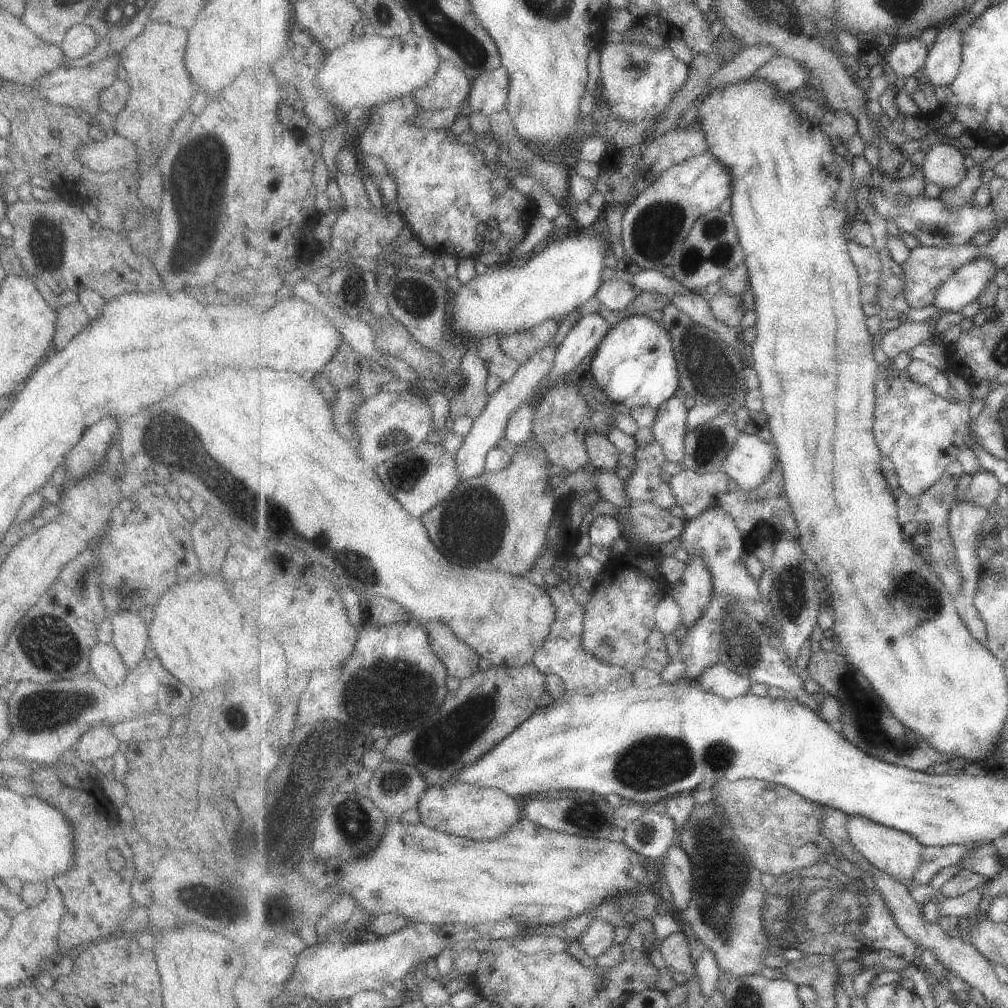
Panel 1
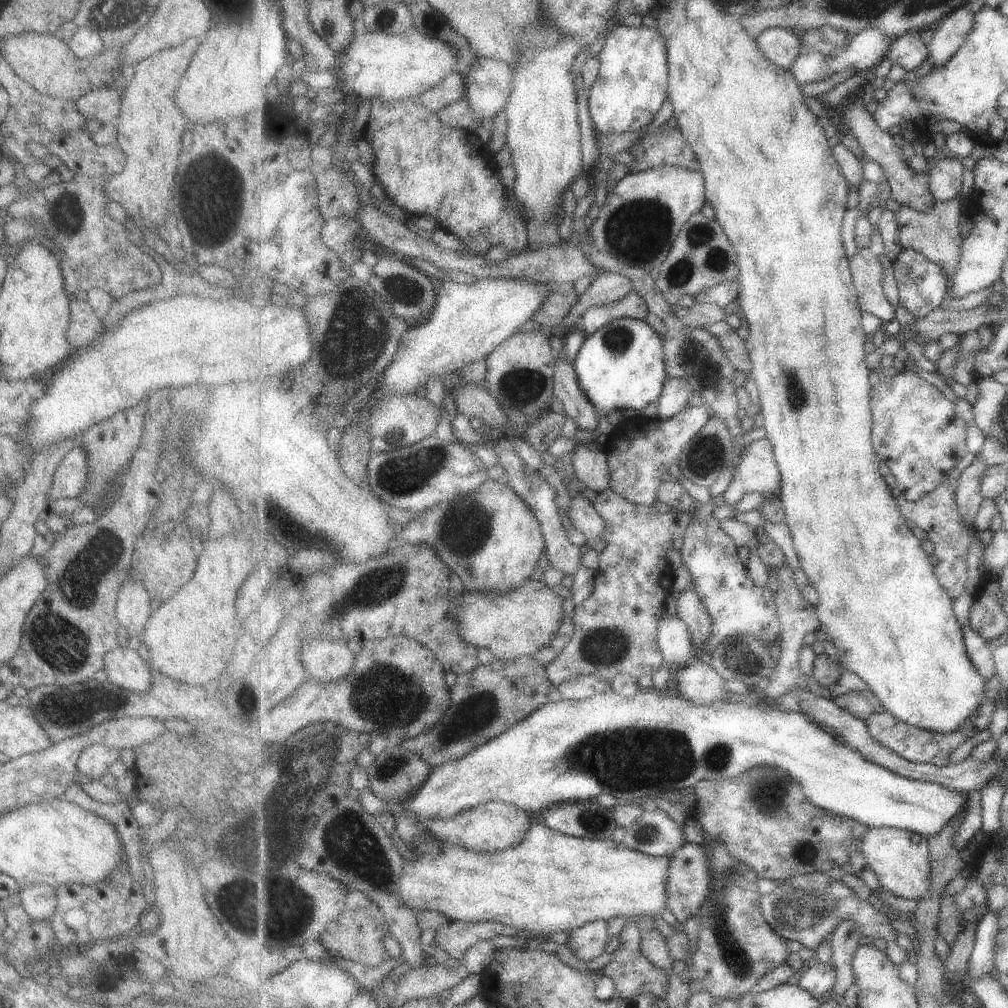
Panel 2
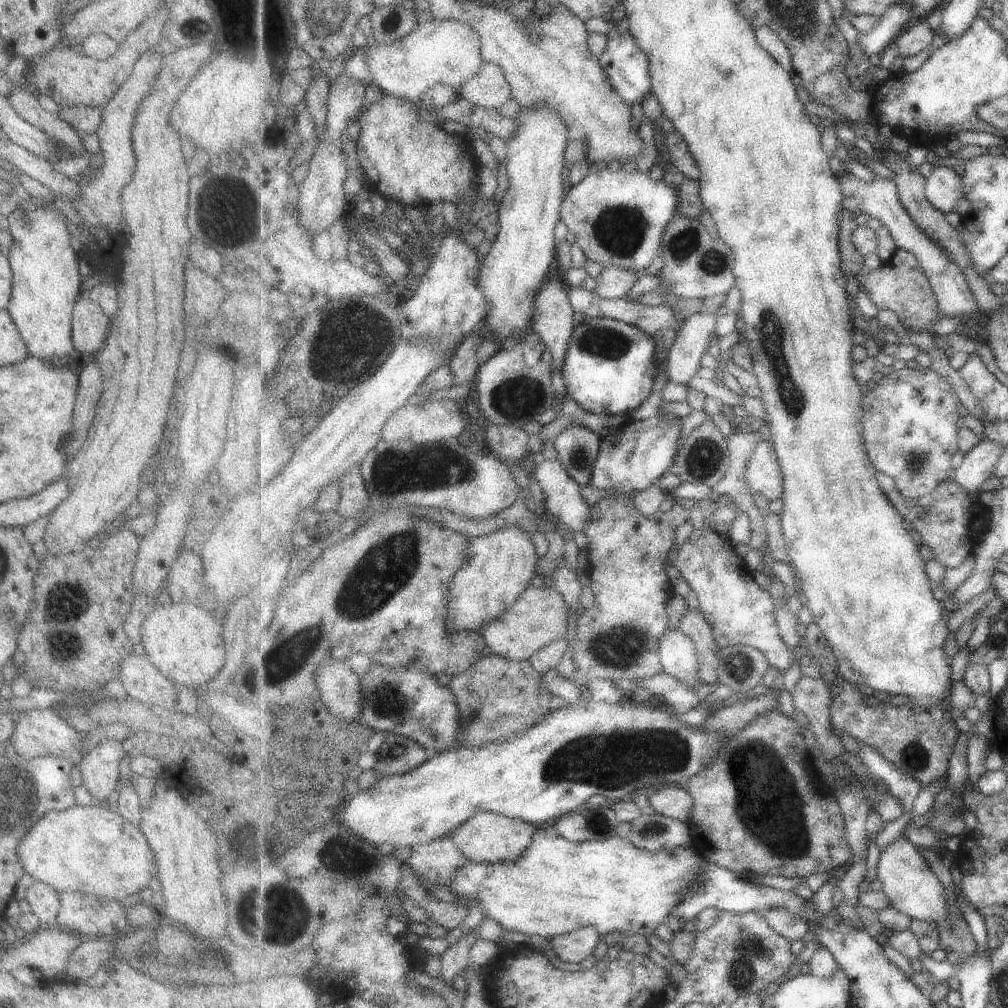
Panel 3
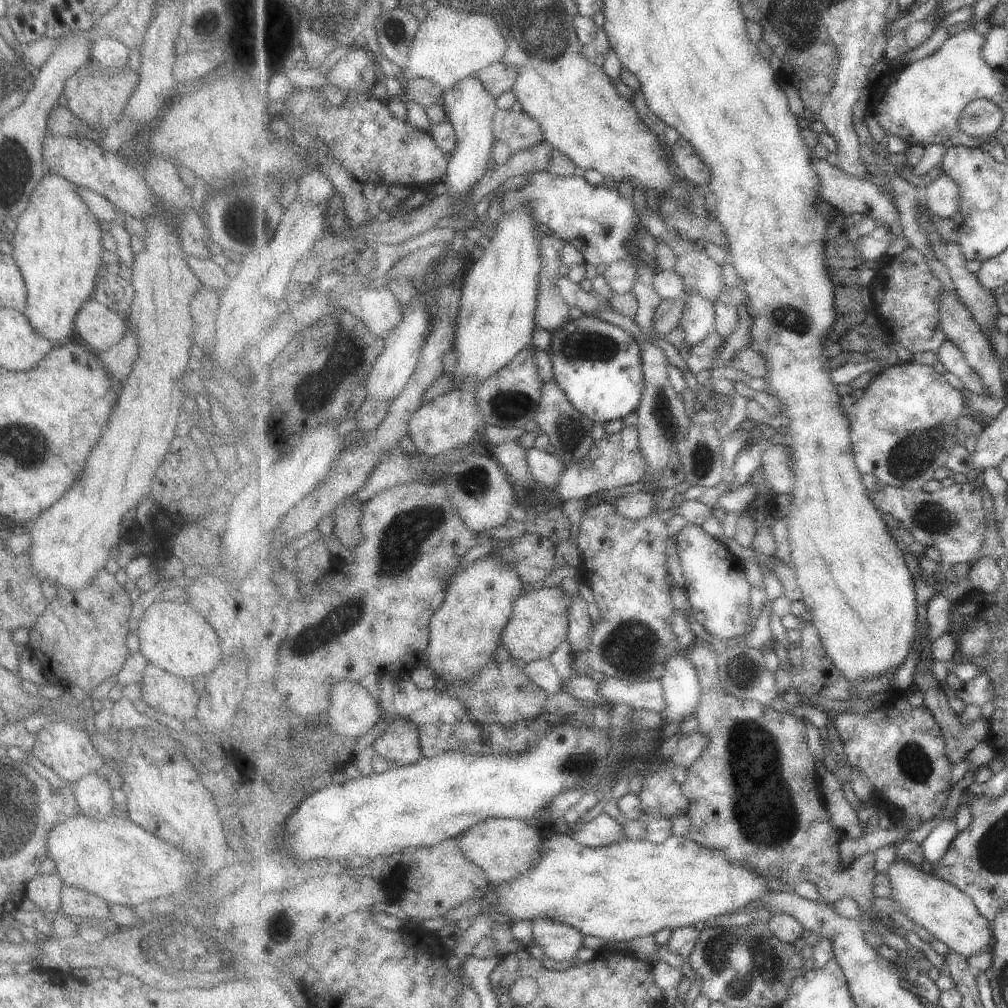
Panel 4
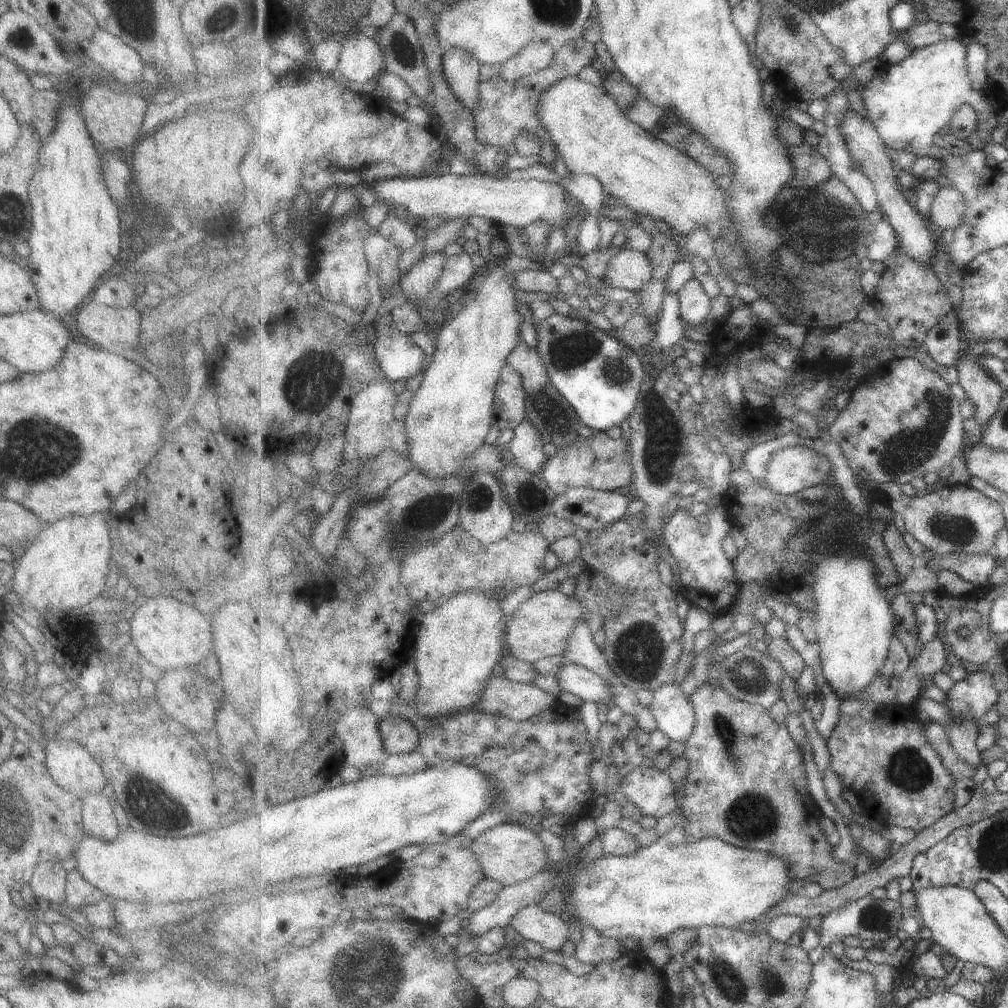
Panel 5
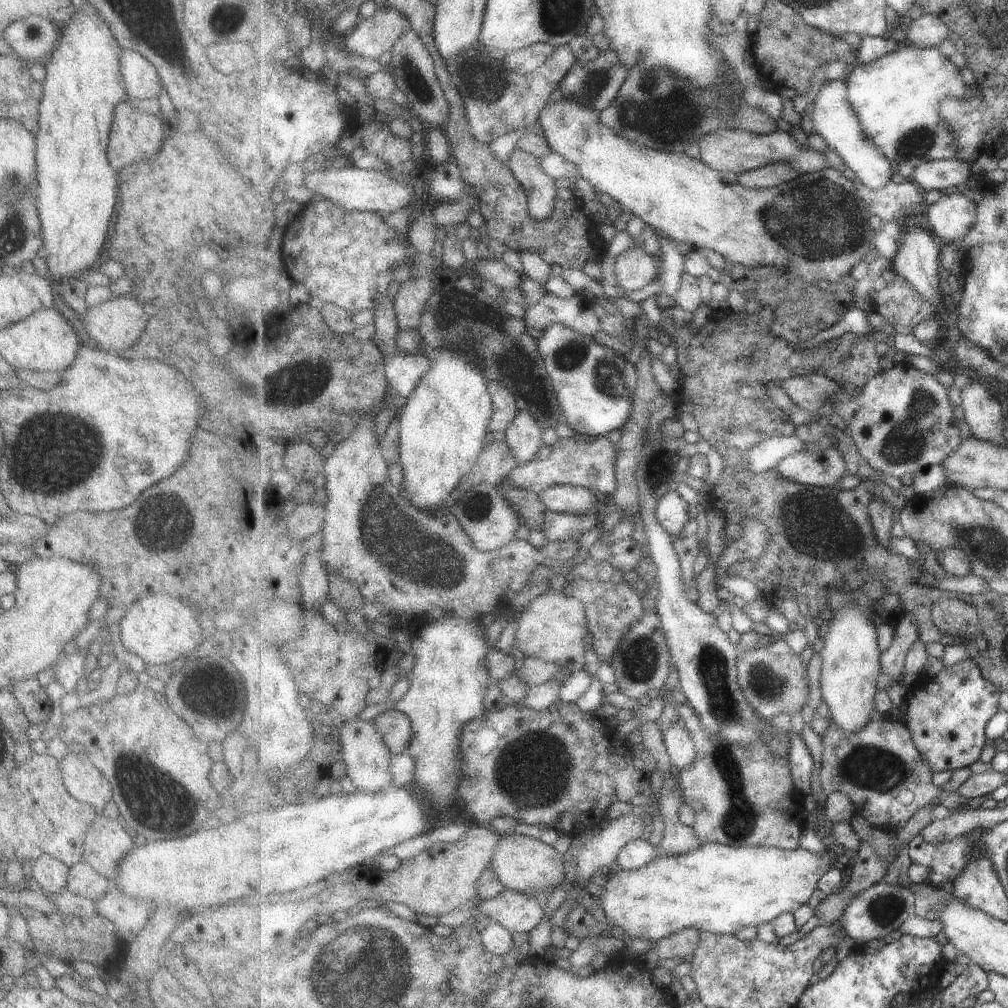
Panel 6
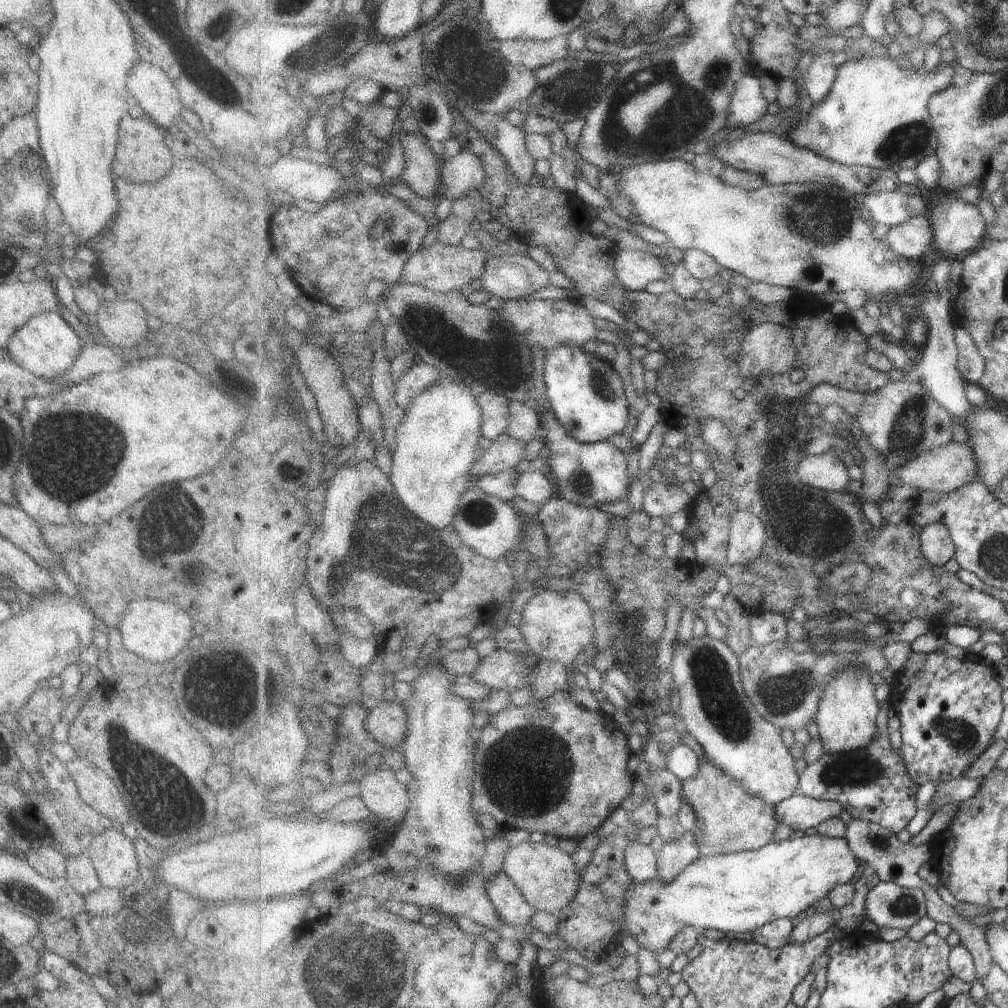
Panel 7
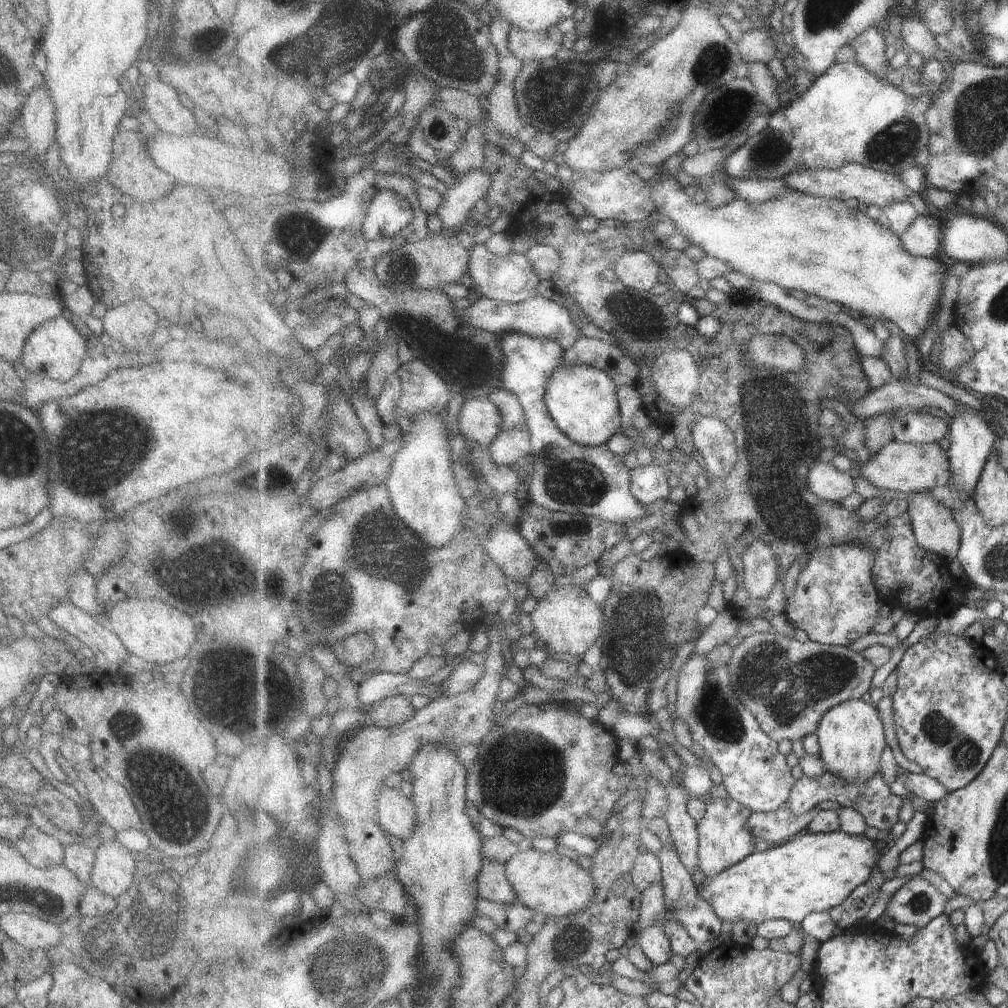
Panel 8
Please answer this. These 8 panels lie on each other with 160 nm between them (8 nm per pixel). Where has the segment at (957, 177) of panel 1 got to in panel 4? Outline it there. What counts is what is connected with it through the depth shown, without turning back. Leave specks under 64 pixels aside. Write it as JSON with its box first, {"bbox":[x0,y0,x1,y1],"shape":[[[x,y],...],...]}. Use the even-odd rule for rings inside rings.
{"bbox":[927,174,963,218],"shape":[[[942,174],[927,186],[927,206],[931,215],[953,218],[953,214],[962,211],[963,193],[953,178]]]}

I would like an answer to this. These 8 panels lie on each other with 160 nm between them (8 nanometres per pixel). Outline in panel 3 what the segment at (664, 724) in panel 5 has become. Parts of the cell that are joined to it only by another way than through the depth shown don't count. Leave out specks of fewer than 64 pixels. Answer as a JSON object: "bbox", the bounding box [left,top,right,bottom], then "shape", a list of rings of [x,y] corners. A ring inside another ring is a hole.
{"bbox":[659,629,700,687],"shape":[[[679,629],[664,631],[659,638],[659,663],[663,673],[690,683],[693,687],[700,682],[699,658],[692,638]]]}

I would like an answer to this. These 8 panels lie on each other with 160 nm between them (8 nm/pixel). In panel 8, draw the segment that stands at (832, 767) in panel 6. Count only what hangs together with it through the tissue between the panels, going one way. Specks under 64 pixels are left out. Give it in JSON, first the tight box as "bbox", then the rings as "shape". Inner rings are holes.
{"bbox":[788,771,907,833],"shape":[[[828,771],[819,778],[809,778],[809,776],[803,775],[796,780],[796,786],[793,788],[788,804],[791,804],[791,810],[797,816],[801,816],[801,814],[810,812],[811,809],[815,809],[818,804],[826,800],[859,812],[865,818],[869,827],[885,830],[888,833],[891,832],[893,824],[899,822],[899,812],[907,807],[905,797],[893,794],[889,784],[883,780],[879,772],[867,784],[853,784],[853,782],[847,782],[847,780],[843,780],[843,778],[839,778],[838,775]]]}

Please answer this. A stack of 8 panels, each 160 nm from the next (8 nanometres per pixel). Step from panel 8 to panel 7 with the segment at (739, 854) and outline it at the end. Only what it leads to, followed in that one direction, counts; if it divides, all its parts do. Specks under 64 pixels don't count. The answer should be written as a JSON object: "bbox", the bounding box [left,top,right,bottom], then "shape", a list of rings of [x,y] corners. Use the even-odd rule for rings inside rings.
{"bbox":[684,753,781,856],"shape":[[[706,753],[697,776],[685,780],[684,801],[690,803],[701,818],[701,826],[697,824],[697,842],[701,848],[701,856],[758,850],[773,843],[773,832],[781,823],[775,814],[775,806],[765,802],[763,798],[749,794],[749,790],[741,786],[741,782],[727,776],[721,766],[715,766]],[[699,830],[709,830],[709,836],[701,836]]]}

